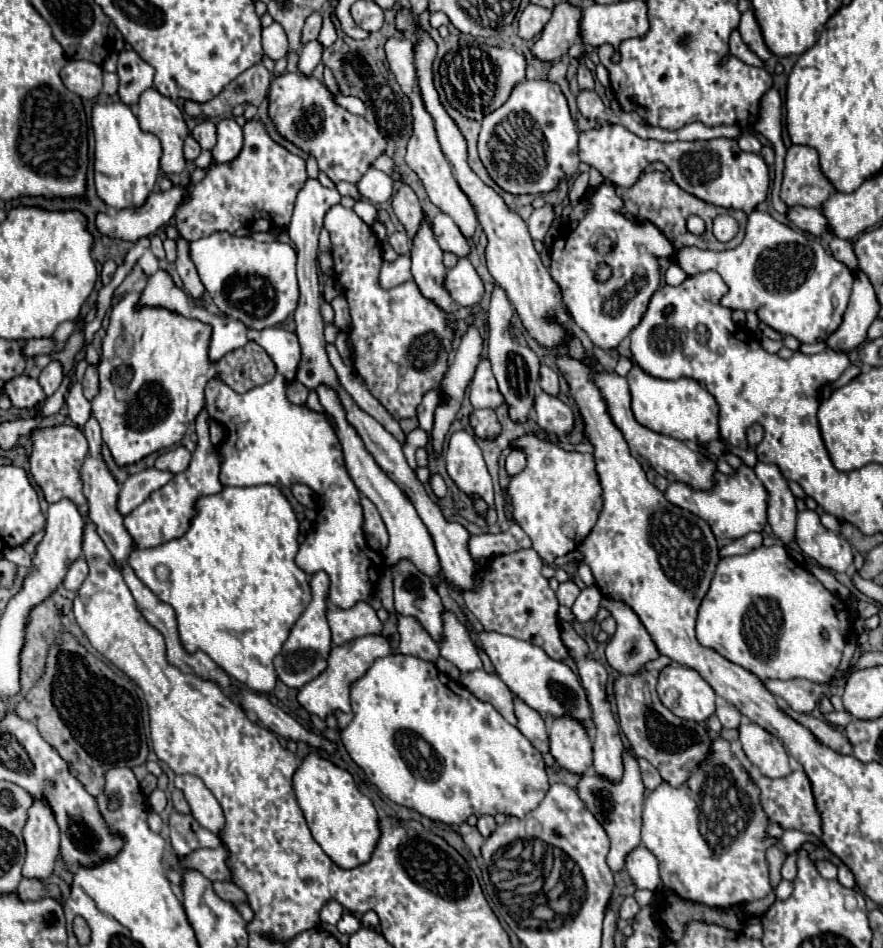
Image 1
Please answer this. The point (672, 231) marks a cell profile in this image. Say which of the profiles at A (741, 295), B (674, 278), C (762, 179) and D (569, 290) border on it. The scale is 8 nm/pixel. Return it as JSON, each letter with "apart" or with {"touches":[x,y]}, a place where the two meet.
{"A":{"touches":[718,250]},"B":"apart","C":{"touches":[701,198]},"D":{"touches":[661,232]}}

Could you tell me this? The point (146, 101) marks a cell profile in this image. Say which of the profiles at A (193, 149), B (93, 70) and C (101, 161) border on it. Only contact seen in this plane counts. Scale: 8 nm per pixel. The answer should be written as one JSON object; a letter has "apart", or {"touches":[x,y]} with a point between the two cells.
{"A":{"touches":[182,147]},"B":"apart","C":{"touches":[154,135]}}

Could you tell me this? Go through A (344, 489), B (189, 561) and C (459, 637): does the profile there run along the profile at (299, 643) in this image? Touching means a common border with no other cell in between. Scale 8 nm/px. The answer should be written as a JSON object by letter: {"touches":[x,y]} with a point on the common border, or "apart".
{"A":{"touches":[329,582]},"B":{"touches":[290,628]},"C":"apart"}

